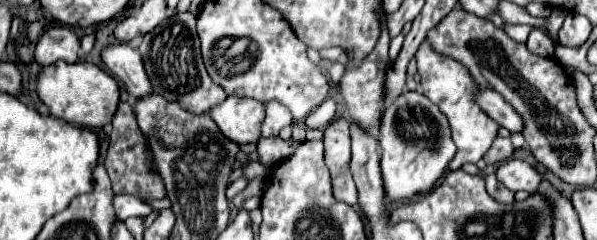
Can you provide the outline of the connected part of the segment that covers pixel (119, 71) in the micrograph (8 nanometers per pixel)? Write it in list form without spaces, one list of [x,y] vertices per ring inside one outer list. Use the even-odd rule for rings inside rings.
[[[128,44],[108,46],[102,52],[102,60],[114,72],[114,76],[126,84],[126,90],[132,98],[138,100],[152,94],[152,84],[144,72],[140,54],[132,46]]]

